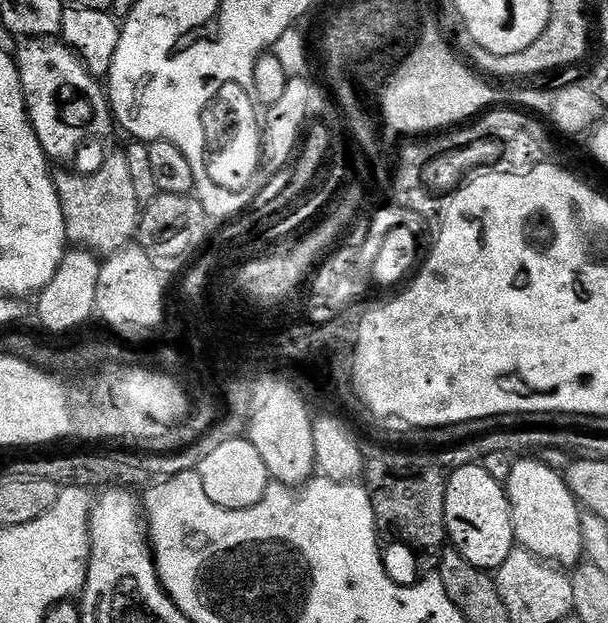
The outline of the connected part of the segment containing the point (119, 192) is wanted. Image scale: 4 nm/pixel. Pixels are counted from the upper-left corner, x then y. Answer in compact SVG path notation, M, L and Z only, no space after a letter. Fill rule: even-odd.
M124 152L111 154L90 177L58 172L55 180L63 207L65 235L74 246L98 255L112 255L136 238L143 206L135 199L135 187L131 184L131 171L127 168Z

